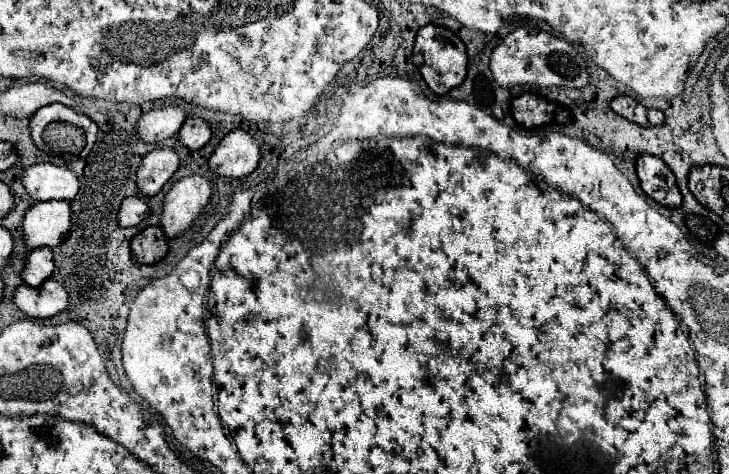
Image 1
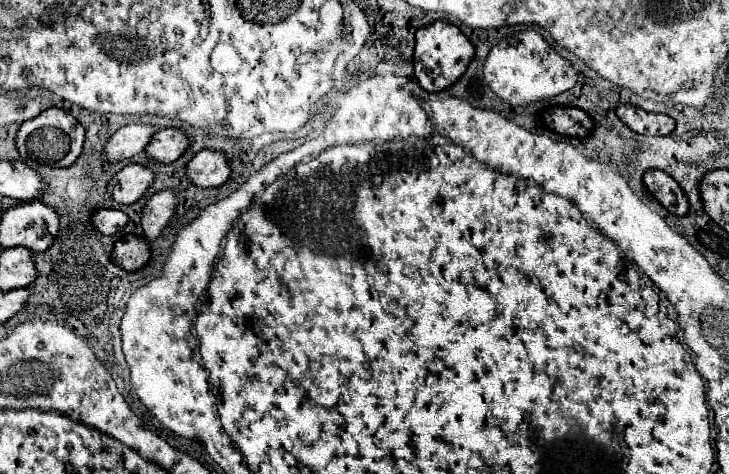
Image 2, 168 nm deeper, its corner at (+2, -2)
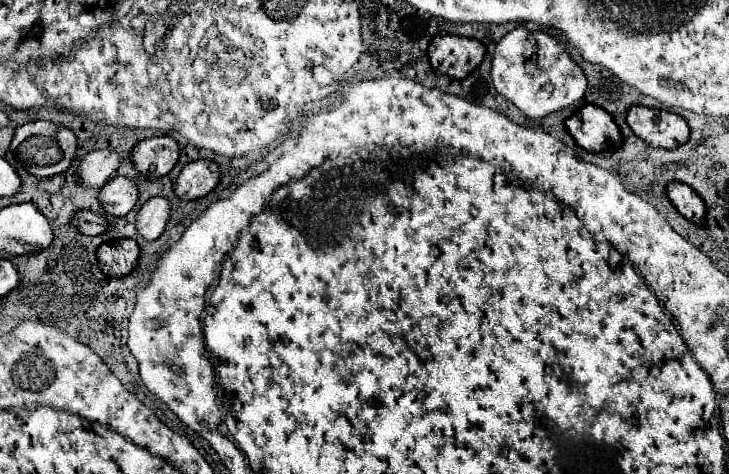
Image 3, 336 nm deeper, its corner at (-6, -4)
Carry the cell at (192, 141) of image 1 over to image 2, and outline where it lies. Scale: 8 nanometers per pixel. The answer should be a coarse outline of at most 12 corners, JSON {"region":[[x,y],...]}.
{"region":[[178,129],[158,131],[146,153],[172,163],[190,147]]}

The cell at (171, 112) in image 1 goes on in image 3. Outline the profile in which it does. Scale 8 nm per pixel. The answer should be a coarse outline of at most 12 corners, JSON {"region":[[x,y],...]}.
{"region":[[90,151],[78,179],[100,189],[118,169],[116,151]]}

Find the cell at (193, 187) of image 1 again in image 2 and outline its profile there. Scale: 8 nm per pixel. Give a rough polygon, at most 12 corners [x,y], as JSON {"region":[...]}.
{"region":[[170,189],[148,199],[142,227],[154,241],[176,211],[178,197]]}

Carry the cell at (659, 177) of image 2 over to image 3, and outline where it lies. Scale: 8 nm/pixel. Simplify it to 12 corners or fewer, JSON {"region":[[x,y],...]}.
{"region":[[668,185],[672,205],[688,221],[704,223],[706,205],[692,187]]}

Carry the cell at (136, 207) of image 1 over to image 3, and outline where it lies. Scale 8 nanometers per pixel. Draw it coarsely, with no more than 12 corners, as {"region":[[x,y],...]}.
{"region":[[76,211],[72,227],[82,235],[108,231],[108,221],[92,211]]}

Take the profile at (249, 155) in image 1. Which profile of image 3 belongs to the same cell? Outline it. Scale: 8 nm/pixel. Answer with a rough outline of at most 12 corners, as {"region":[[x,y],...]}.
{"region":[[198,159],[180,171],[174,193],[200,199],[218,185],[218,165]]}

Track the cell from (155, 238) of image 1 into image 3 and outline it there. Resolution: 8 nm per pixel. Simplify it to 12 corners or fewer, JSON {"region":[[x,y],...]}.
{"region":[[134,239],[96,249],[100,271],[124,277],[138,265]]}

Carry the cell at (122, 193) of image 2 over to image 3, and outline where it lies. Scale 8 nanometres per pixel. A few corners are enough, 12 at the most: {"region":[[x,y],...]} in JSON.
{"region":[[112,177],[98,201],[112,217],[124,217],[138,189],[126,177]]}

